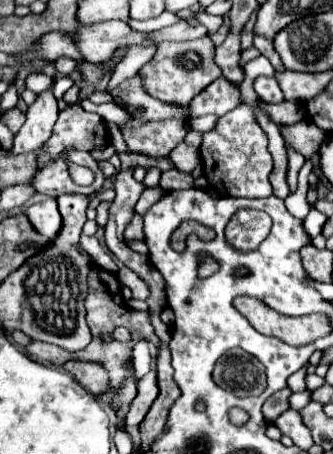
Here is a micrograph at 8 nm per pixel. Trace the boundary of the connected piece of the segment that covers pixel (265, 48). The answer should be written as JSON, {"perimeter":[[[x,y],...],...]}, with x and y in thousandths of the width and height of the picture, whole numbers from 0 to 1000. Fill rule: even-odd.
{"perimeter":[[[763,79],[763,101],[781,110],[781,119],[793,119],[793,123],[811,132],[811,141],[817,141],[835,159],[859,154],[853,141],[847,141],[847,132],[841,132],[841,123],[829,119],[829,110],[823,110],[823,101],[817,101],[811,88],[799,88],[793,79]]]}

